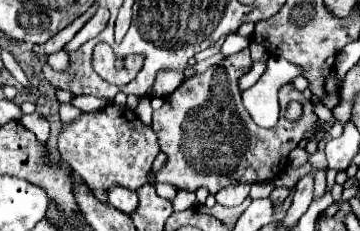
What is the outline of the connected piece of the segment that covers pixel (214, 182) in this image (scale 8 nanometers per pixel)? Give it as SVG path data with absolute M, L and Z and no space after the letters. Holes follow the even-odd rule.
M250 49L226 57L206 73L186 79L164 105L154 111L152 129L158 135L160 147L168 155L168 165L158 173L156 181L172 183L176 189L196 191L206 187L216 195L222 187L234 183L264 183L272 181L288 165L288 155L304 135L316 127L316 113L310 99L306 99L292 84L280 89L280 121L272 129L258 127L242 105L238 91L238 77L250 71ZM288 101L300 101L304 115L298 123L284 119Z

